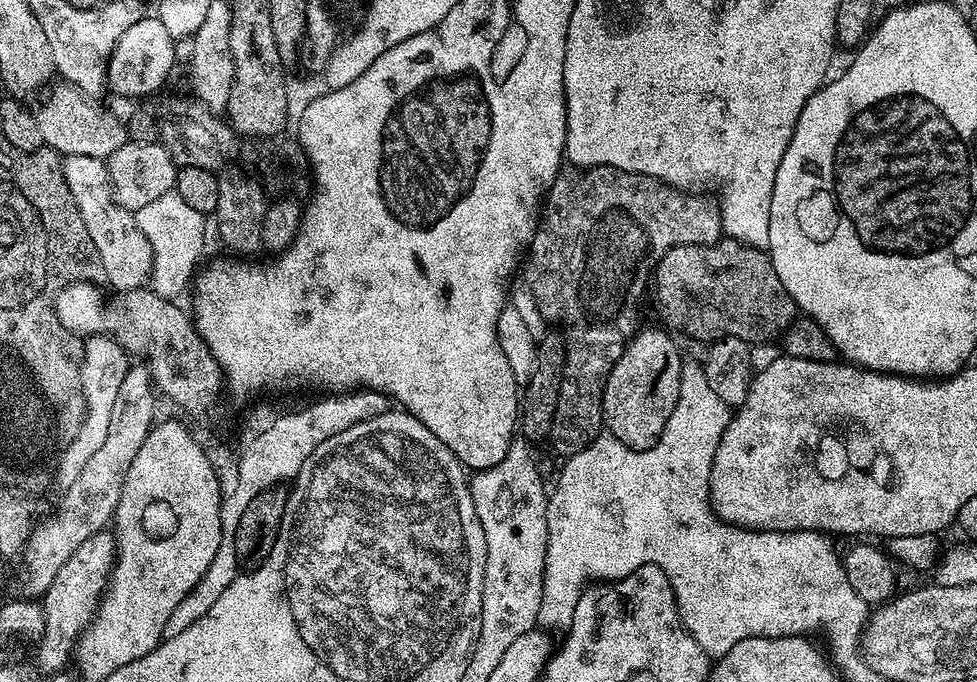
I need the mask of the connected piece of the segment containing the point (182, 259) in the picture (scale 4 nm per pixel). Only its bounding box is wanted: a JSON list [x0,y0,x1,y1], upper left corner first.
[135,190,210,301]

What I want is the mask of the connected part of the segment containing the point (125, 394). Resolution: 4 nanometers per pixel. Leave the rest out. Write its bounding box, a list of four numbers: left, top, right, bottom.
[18,367,158,598]

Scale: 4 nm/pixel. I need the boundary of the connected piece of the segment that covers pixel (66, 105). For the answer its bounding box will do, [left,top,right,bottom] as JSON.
[35,82,129,161]

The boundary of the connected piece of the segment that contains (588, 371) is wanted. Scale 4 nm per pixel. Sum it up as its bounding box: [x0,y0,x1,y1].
[524,166,721,458]

